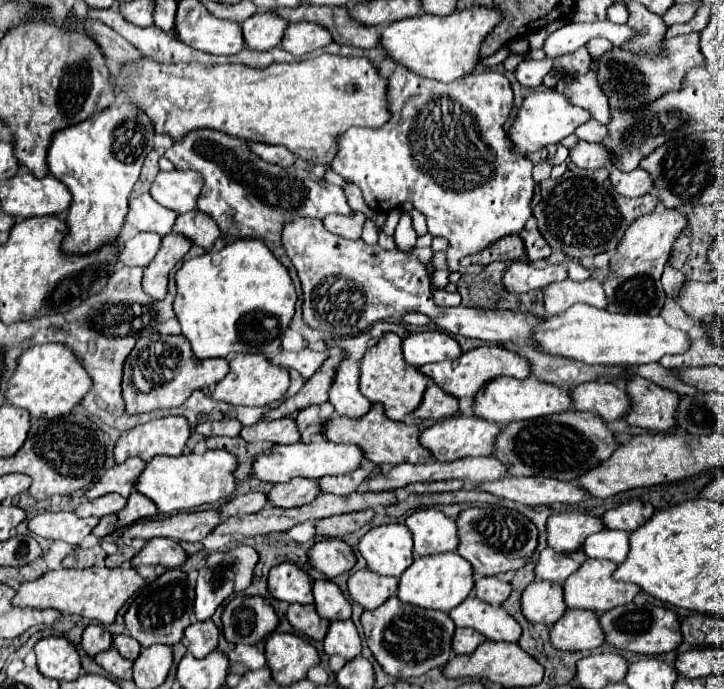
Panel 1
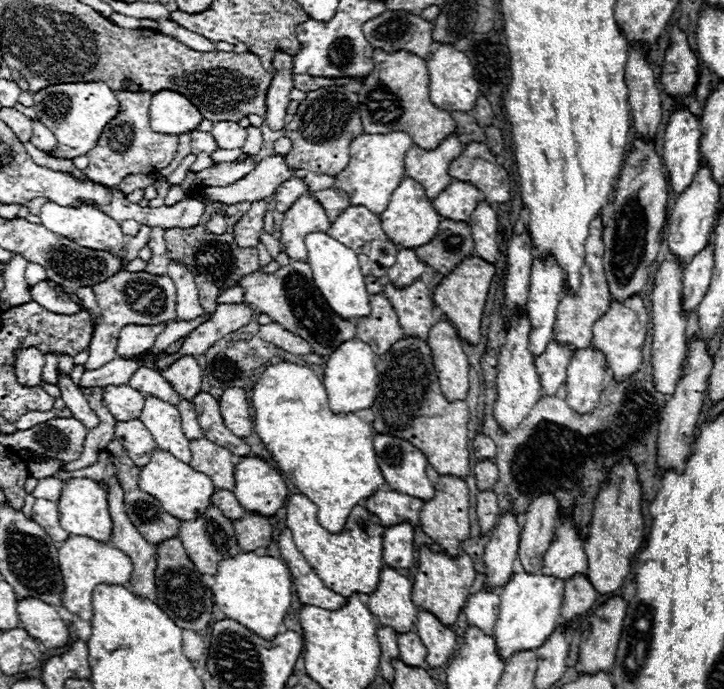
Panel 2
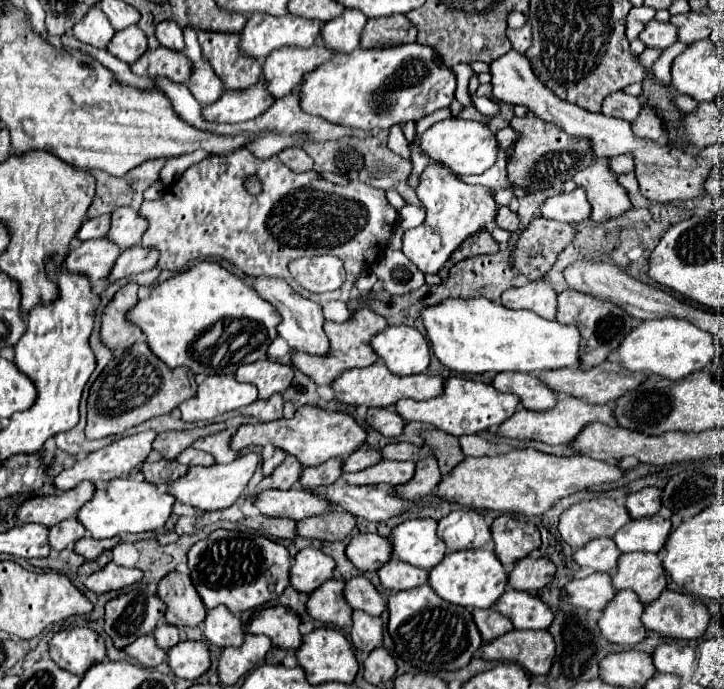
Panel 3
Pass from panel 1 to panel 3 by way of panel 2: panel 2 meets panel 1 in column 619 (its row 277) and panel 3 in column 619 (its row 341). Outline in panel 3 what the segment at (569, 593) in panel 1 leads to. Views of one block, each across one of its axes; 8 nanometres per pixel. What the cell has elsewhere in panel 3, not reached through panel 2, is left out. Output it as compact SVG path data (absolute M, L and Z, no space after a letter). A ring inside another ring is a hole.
M632 552L618 558L612 586L620 590L634 590L642 604L656 600L666 588L666 572L660 564L658 554Z

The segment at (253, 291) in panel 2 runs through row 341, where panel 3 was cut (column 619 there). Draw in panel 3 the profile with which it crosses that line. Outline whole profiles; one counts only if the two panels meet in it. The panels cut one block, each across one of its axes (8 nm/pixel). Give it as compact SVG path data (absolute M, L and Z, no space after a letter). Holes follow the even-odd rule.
M564 290L560 296L558 296L558 314L556 314L556 320L558 322L564 322L564 324L574 324L580 328L580 334L582 334L582 352L580 352L580 358L582 358L582 366L584 368L592 368L596 364L600 364L602 360L608 360L616 346L640 324L640 320L632 318L630 314L624 314L620 310L620 306L608 302L608 300L600 300L600 298L592 298L588 294L582 294L582 292L576 292L576 290Z

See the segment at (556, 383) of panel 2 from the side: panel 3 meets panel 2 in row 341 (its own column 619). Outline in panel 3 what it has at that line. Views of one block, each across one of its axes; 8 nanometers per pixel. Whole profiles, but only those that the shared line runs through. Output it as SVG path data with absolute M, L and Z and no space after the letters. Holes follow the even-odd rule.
M596 538L596 540L584 544L580 550L576 550L572 560L578 566L612 574L616 570L618 556L620 556L620 550L616 548L612 538Z

